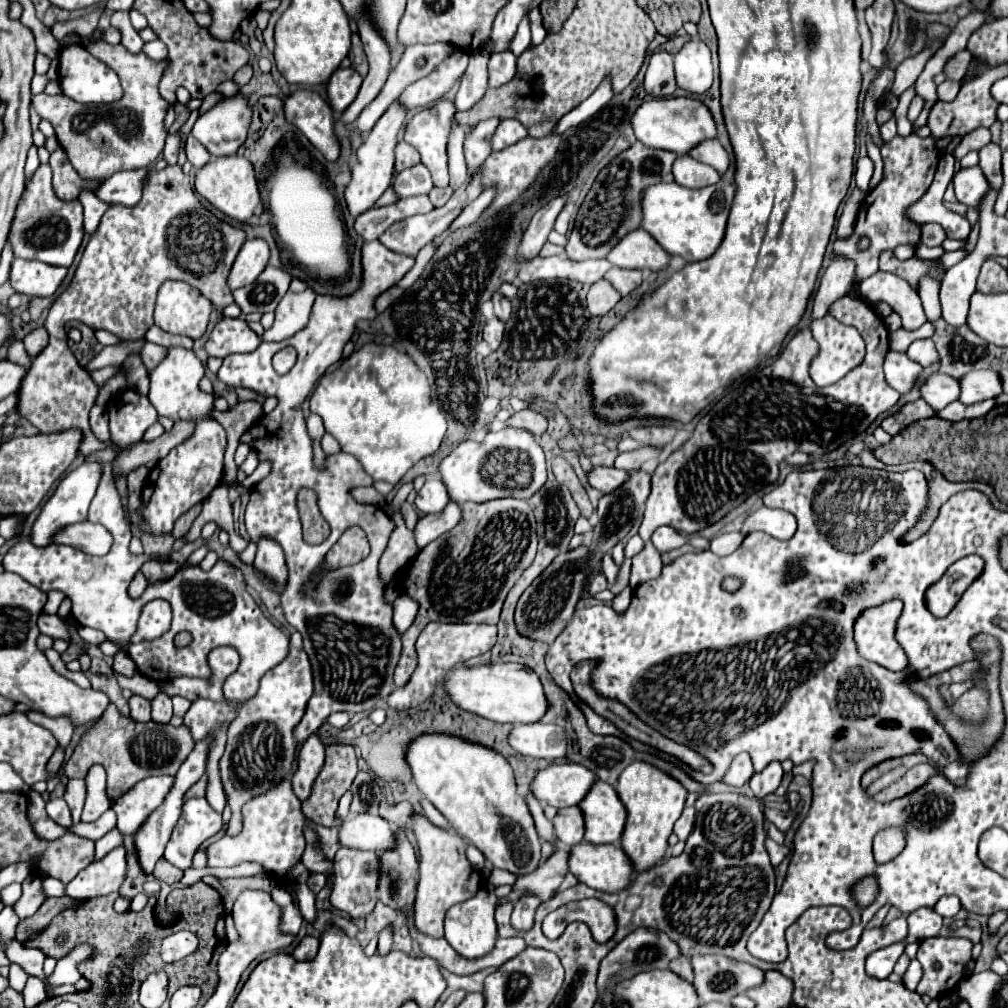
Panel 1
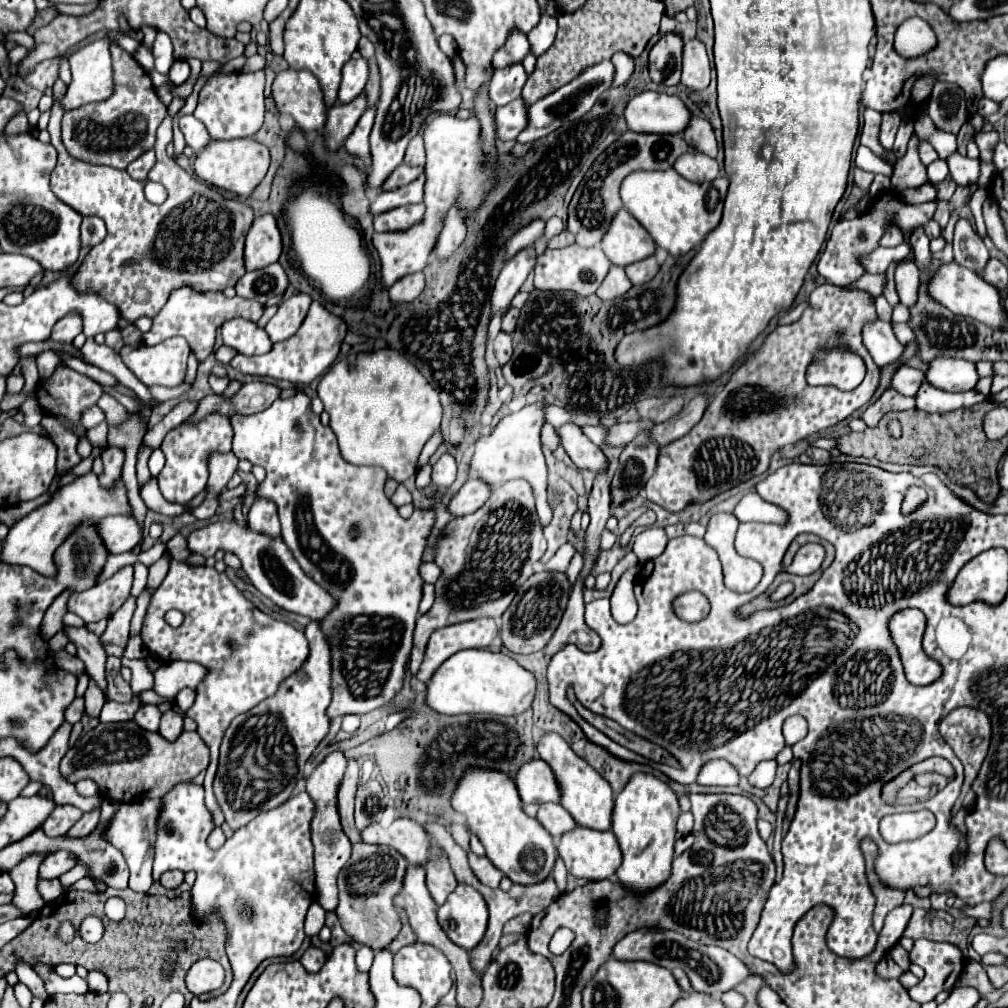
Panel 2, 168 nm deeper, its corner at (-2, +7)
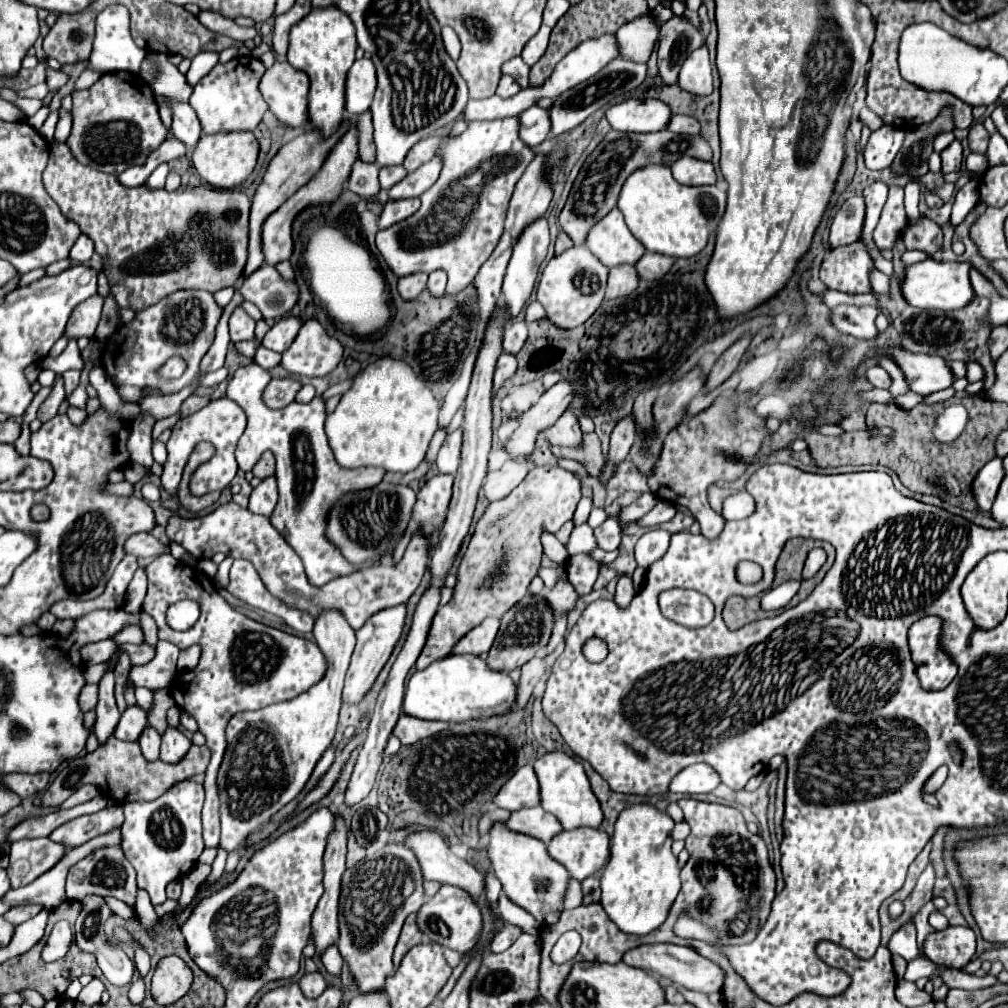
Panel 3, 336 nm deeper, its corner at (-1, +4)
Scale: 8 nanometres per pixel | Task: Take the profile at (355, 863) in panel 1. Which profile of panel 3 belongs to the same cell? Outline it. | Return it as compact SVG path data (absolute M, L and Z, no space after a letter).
M385 845L381 851L361 859L357 867L345 871L341 881L341 897L339 897L339 951L343 959L349 963L351 975L359 983L359 991L383 989L385 977L393 973L393 949L399 939L403 921L409 913L417 913L423 905L423 877L415 855L405 845Z

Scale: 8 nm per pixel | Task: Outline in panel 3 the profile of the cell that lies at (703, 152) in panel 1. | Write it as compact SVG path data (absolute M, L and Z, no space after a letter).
M673 115L673 119L669 121L669 129L681 135L701 135L699 121L689 115Z

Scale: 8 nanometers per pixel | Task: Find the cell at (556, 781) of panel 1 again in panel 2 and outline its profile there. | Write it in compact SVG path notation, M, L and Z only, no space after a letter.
M532 760L526 762L516 778L514 784L518 788L518 796L522 804L542 804L542 802L558 802L558 784L554 780L554 774L550 766L544 760Z

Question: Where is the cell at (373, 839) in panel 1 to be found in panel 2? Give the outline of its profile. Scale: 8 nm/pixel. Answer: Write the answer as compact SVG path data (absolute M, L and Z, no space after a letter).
M400 818L388 828L370 824L362 830L362 840L398 850L406 860L410 860L412 866L426 866L426 860L430 860L432 840L424 826L410 818Z

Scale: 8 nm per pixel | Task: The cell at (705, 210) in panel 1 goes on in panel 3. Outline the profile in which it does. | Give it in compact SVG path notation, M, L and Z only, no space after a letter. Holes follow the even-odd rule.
M643 167L625 181L619 195L619 211L625 217L629 231L645 245L645 249L669 257L693 257L717 229L725 213L727 193L717 185L687 187L673 179L669 167ZM711 201L711 205L707 205Z

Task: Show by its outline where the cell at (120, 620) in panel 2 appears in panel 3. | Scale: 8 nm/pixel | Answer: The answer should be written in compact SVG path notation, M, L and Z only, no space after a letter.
M145 642L143 645L119 645L119 649L129 655L131 665L143 665L155 656L155 648L145 645Z

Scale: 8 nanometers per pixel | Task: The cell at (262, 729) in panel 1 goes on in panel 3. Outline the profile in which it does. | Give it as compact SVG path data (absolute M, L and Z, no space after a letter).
M327 611L327 613L321 613L321 617L315 621L313 637L317 647L327 659L327 671L323 679L313 687L309 687L305 693L289 701L273 703L257 711L237 713L231 717L227 725L227 749L217 775L217 787L219 787L219 799L221 799L221 847L225 847L227 851L233 851L249 833L253 833L263 823L267 823L281 807L285 807L303 791L305 783L313 773L313 767L333 743L339 707L341 707L341 687L343 687L345 671L349 667L349 659L355 647L355 631L349 627L349 623L345 623L341 613Z

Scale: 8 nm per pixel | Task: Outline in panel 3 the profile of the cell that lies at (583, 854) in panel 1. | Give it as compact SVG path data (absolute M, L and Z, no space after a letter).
M571 829L551 839L547 851L565 865L569 875L583 881L605 869L609 861L609 835L603 829Z

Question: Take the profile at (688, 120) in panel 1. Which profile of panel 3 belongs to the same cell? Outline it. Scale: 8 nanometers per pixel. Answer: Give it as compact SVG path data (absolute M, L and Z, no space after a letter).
M627 99L609 107L605 117L615 131L653 133L669 125L671 109L659 99Z

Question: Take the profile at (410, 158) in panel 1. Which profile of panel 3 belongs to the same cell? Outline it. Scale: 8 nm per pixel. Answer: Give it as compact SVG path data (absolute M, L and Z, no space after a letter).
M433 135L433 137L421 139L419 143L415 143L415 145L409 149L403 167L405 167L407 171L415 171L415 169L419 169L423 163L427 163L429 159L433 159L439 141L441 141L441 137Z

